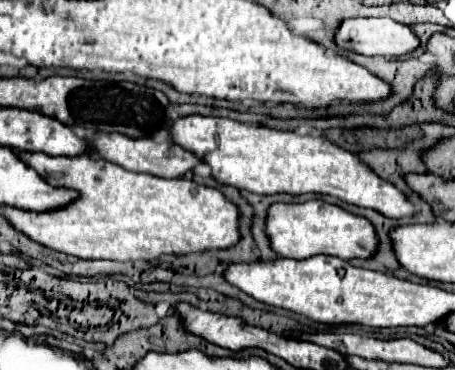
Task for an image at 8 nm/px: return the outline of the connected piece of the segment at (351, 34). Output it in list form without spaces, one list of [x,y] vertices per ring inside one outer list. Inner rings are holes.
[[[347,18],[339,24],[335,32],[335,44],[343,50],[353,50],[357,54],[367,54],[367,56],[403,56],[409,54],[413,48],[419,46],[417,36],[413,30],[405,24],[399,24],[391,18]]]

